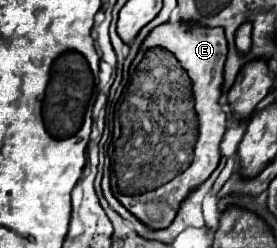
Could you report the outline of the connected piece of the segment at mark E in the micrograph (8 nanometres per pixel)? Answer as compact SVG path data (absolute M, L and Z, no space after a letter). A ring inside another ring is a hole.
M167 21L159 27L155 27L143 41L145 49L151 47L163 47L167 51L171 51L179 61L181 67L189 73L191 81L193 81L193 97L195 97L195 111L197 111L197 119L199 119L199 139L195 143L195 159L193 163L179 173L173 181L153 189L153 191L145 191L141 195L123 195L119 193L119 201L133 213L137 215L145 225L159 229L165 227L173 221L173 215L177 213L177 203L181 203L181 199L185 199L185 195L197 187L197 183L203 183L213 169L217 167L219 159L221 159L221 139L223 133L227 129L227 115L223 113L221 105L219 105L219 97L221 97L221 89L223 89L223 65L227 59L227 39L221 27L211 29L211 27L203 27L199 23L191 23L191 21ZM145 201L159 201L161 203L161 211L163 211L163 219L155 221L147 215L145 211Z

